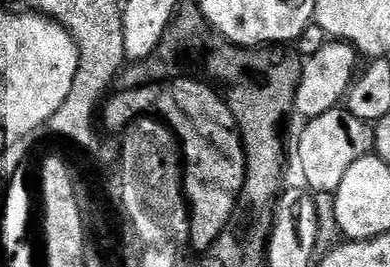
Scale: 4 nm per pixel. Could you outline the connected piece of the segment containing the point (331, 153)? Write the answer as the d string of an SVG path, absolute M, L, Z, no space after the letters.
M347 107L323 111L323 115L308 118L302 125L305 126L297 137L297 165L305 176L304 184L317 195L336 194L343 183L343 175L347 175L359 159L373 153L373 125L351 115Z

